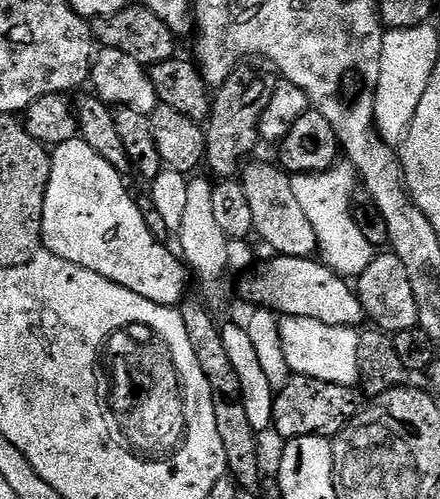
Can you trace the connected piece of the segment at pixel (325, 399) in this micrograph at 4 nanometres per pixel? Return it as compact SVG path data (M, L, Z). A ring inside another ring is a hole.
M293 375L284 388L275 393L272 401L272 428L287 442L303 436L331 438L341 432L345 424L362 407L362 396L355 387L321 382L318 378Z

